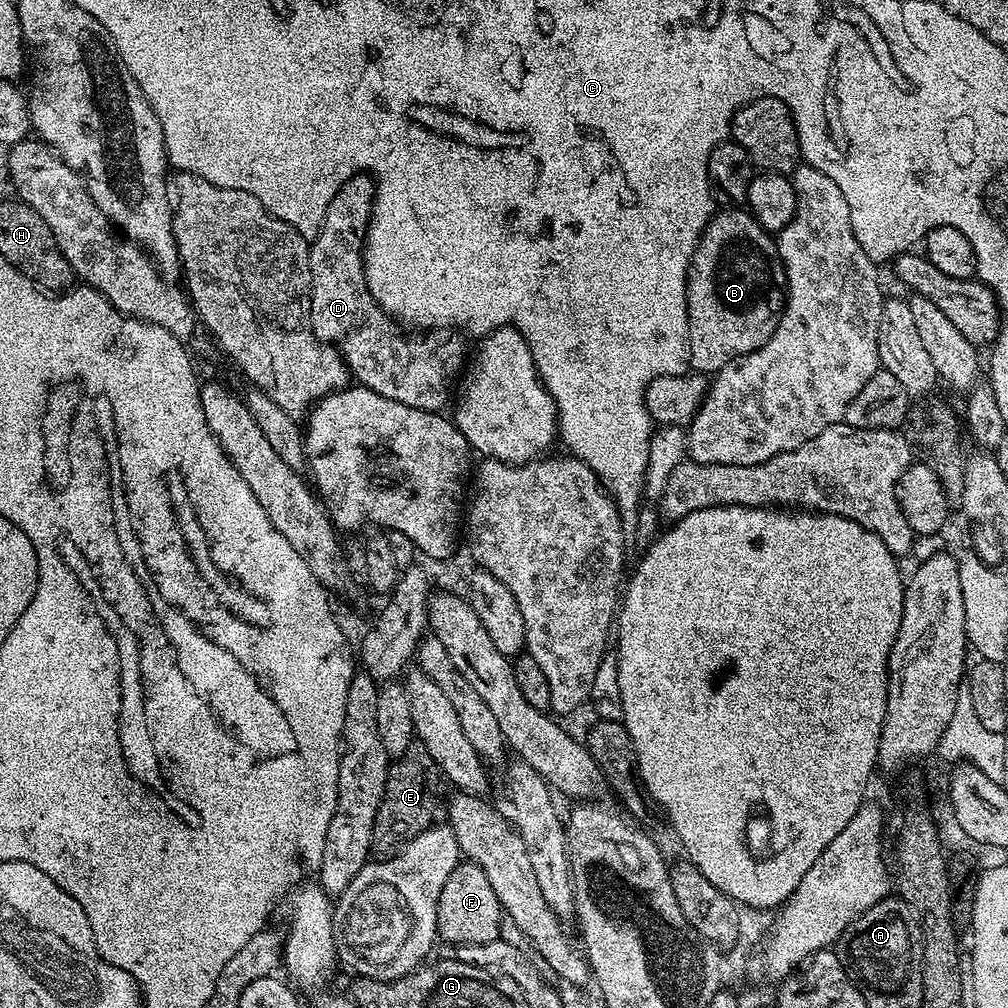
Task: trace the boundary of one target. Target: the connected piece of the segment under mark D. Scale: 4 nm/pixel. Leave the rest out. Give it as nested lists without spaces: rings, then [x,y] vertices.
[[[351,176],[338,194],[334,194],[324,225],[310,241],[312,333],[321,344],[335,348],[343,356],[359,387],[374,390],[382,394],[382,398],[402,402],[411,408],[440,412],[448,404],[448,387],[465,367],[466,336],[452,326],[409,334],[370,294],[364,273],[364,235],[372,218],[375,194],[376,181],[371,176]]]

